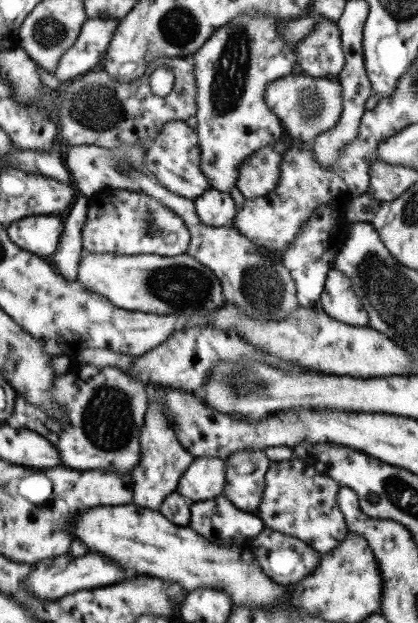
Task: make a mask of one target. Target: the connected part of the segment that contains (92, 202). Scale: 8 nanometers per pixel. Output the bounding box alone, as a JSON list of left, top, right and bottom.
[81,189,190,257]

